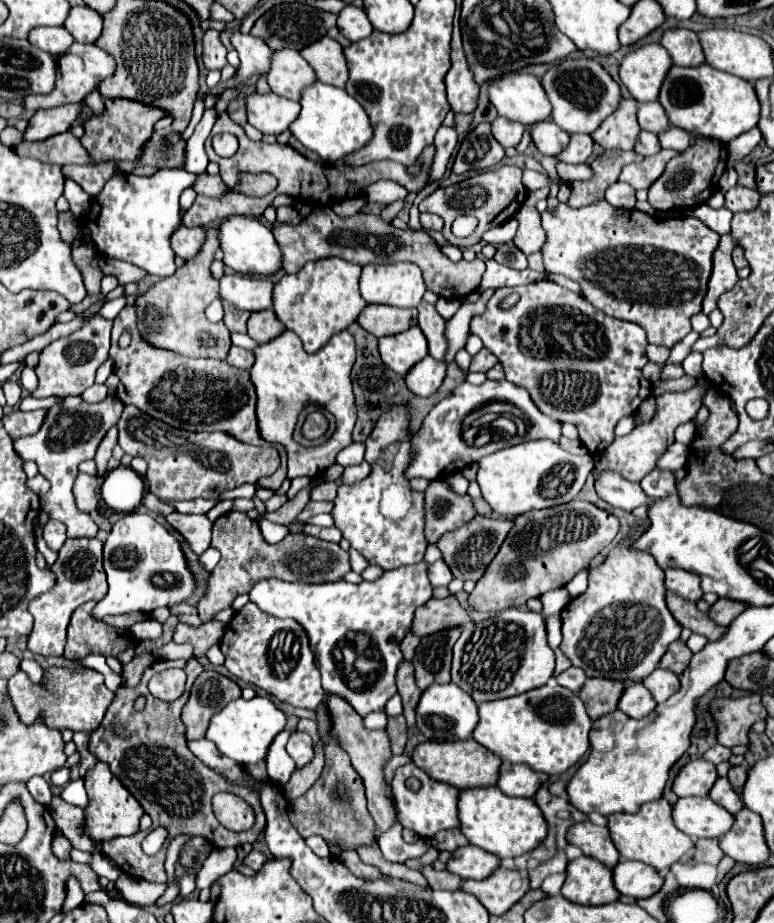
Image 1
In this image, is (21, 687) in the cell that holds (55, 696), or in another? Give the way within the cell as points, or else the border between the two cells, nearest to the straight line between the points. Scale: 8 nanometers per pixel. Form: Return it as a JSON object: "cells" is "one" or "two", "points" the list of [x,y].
{"cells":"one","points":[[37,697]]}

